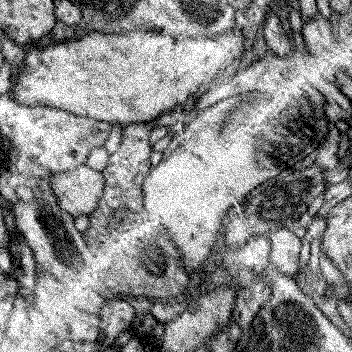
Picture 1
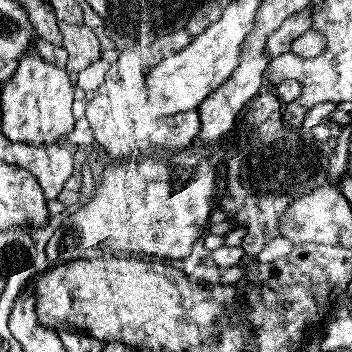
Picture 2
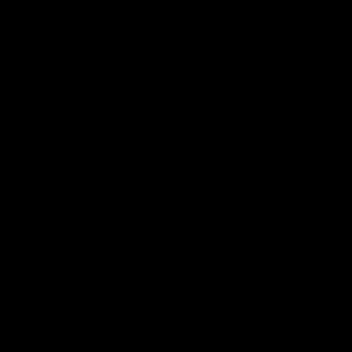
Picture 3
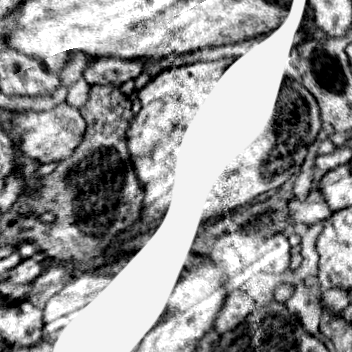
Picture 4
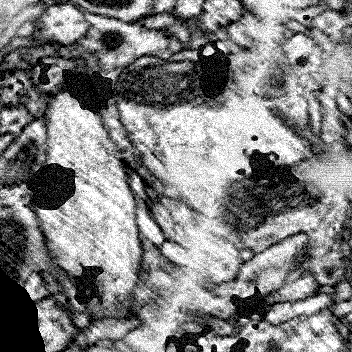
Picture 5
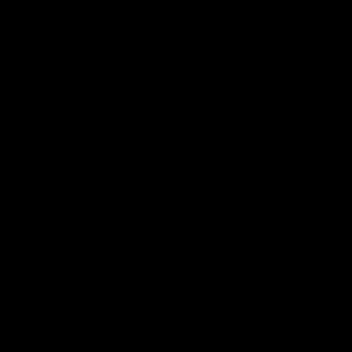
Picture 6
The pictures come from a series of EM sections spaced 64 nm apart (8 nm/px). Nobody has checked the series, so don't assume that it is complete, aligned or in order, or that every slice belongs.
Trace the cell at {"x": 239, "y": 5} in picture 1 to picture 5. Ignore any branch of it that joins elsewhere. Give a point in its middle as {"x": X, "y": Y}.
{"x": 15, "y": 121}

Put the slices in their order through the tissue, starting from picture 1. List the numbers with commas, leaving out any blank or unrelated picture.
1, 5, 4, 2

